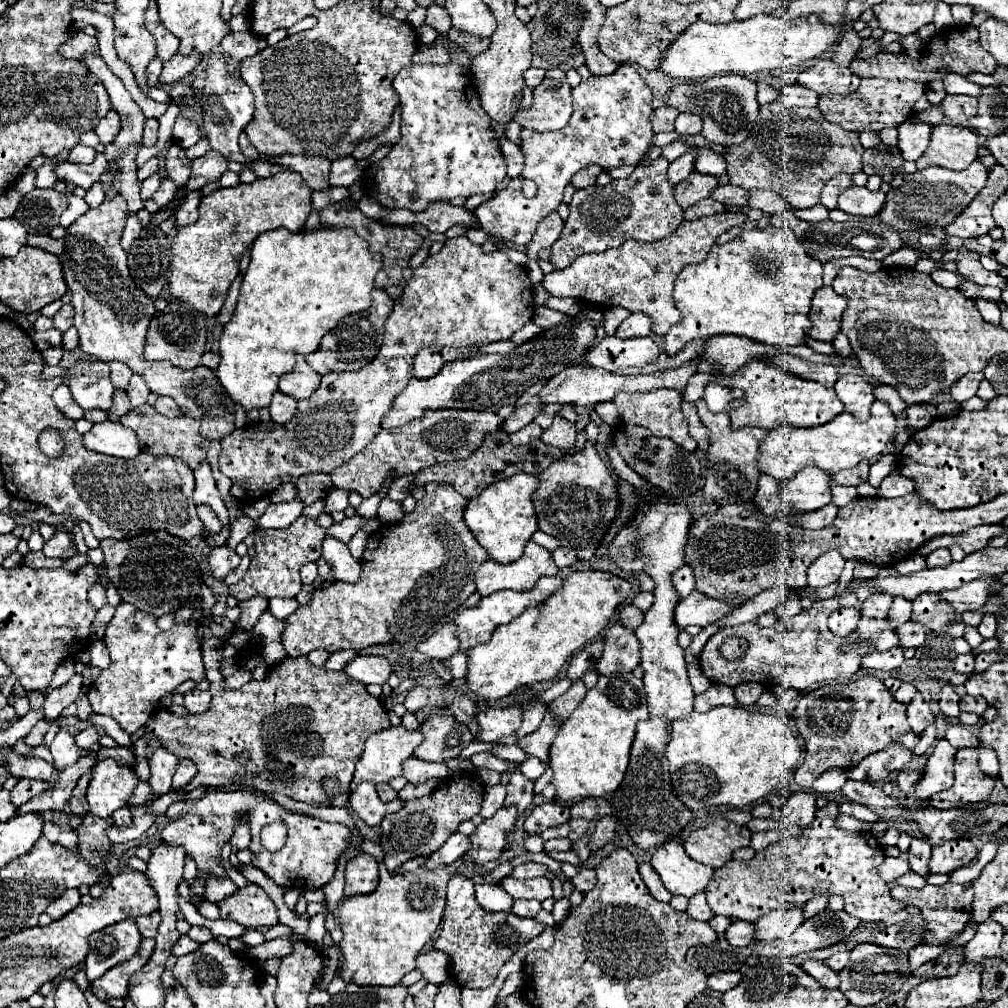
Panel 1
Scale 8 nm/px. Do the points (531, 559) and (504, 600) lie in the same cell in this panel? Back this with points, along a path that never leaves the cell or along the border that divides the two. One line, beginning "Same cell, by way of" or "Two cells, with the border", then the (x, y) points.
Two cells, with the border (482, 598), (502, 590), (528, 591), (533, 589), (536, 582), (542, 576), (558, 575)

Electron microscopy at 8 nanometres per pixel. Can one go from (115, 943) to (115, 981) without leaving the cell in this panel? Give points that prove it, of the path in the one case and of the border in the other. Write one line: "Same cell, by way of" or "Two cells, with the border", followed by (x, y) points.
Two cells, with the border (90, 984), (94, 984), (106, 972), (110, 972), (112, 968), (115, 968), (115, 965), (130, 961), (131, 957), (138, 953), (142, 939)

